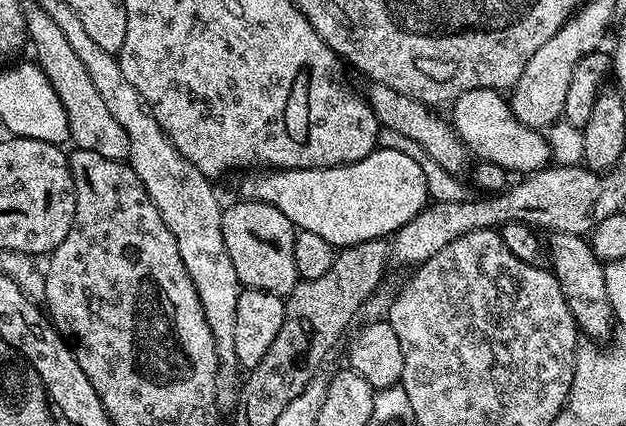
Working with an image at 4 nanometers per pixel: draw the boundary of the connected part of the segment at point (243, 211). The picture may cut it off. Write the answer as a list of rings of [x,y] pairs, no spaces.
[[[238,198],[235,204],[227,203],[222,210],[222,233],[224,246],[228,246],[228,258],[236,266],[239,284],[271,292],[283,298],[299,282],[296,258],[292,254],[296,229],[276,206],[253,198]]]

